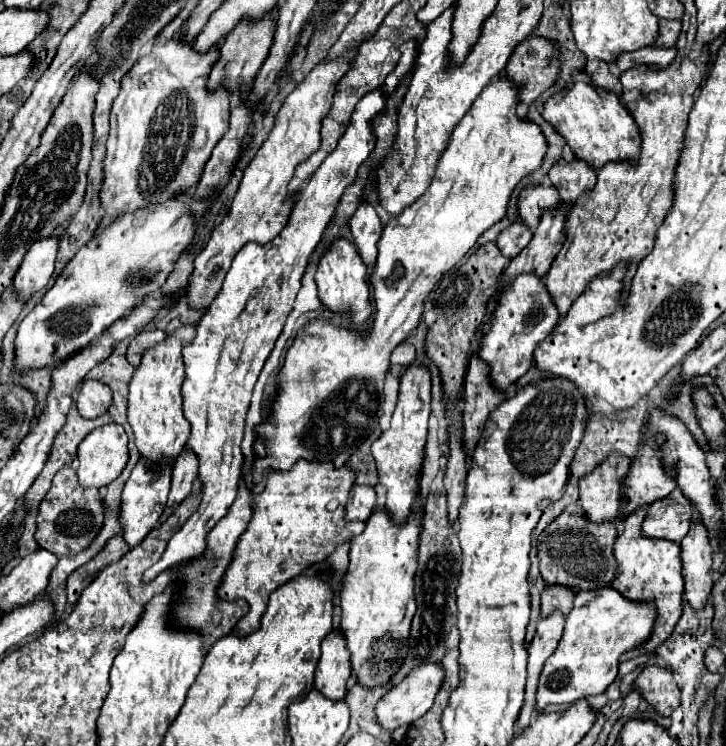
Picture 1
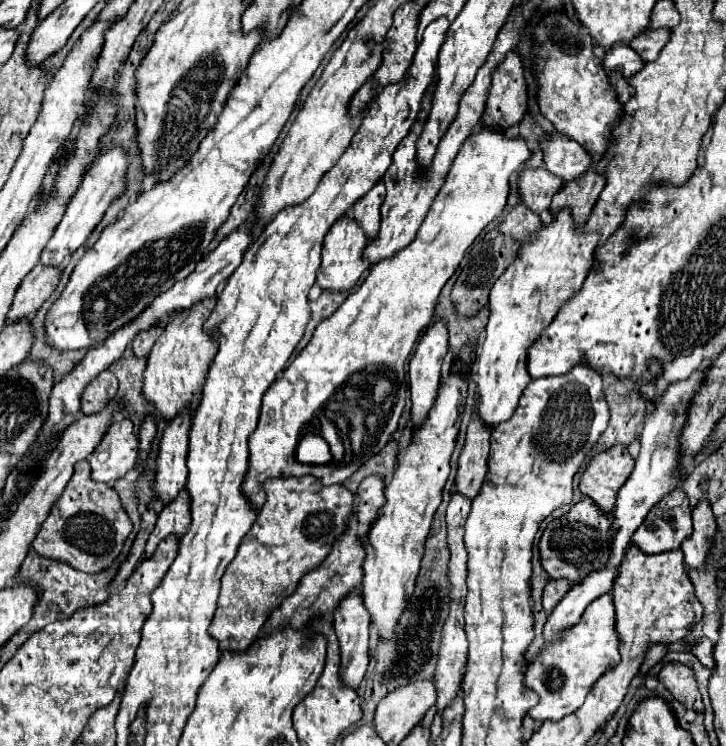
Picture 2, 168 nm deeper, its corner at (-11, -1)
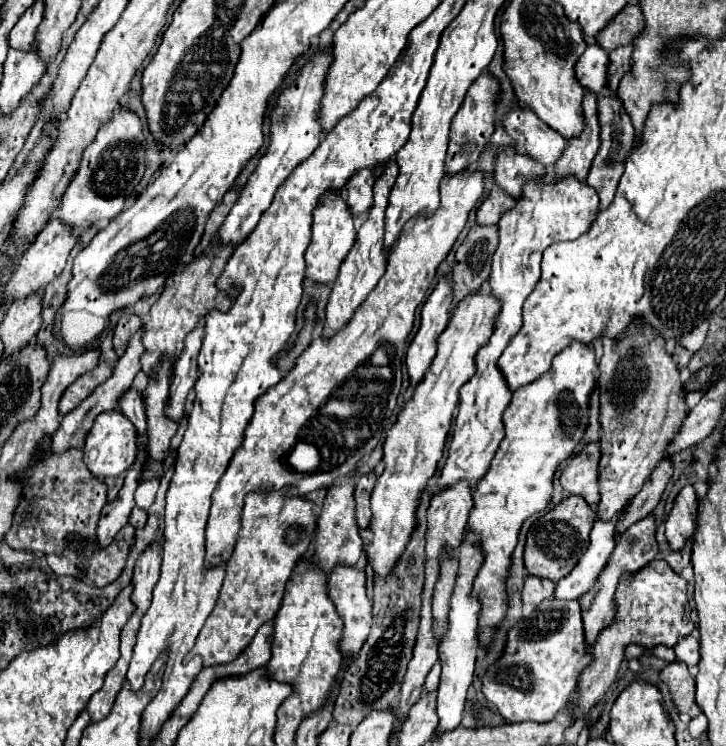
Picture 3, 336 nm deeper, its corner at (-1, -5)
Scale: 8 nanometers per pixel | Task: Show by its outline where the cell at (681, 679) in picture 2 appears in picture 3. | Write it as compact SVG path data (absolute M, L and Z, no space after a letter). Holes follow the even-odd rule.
M680 661L668 663L660 671L660 679L668 685L672 699L682 713L686 713L690 717L696 717L700 713L700 707L694 701L694 679L684 663L680 663Z

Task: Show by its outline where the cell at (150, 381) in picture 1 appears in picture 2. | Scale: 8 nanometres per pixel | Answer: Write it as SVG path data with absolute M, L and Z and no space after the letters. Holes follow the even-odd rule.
M216 297L204 299L198 305L174 315L148 355L142 393L144 399L152 403L154 411L168 423L182 411L196 409L196 405L200 403L204 381L208 379L208 365L216 355L216 341L202 331L204 321L210 317L214 309L214 303Z

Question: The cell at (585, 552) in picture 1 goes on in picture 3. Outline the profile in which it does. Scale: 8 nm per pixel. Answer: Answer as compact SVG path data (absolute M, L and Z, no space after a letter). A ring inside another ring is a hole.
M570 495L532 523L526 537L526 549L524 549L524 565L526 565L526 571L530 573L522 589L524 603L540 605L544 599L548 599L554 593L552 581L560 581L562 577L570 573L570 569L574 569L574 565L578 563L578 559L590 545L588 533L592 529L594 515L596 515L594 509L582 497Z

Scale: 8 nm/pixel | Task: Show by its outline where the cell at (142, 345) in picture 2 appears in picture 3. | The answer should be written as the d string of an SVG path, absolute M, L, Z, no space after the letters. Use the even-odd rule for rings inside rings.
M124 313L116 325L116 331L114 331L114 351L118 357L122 357L122 353L126 351L126 345L128 345L128 339L132 337L134 331L138 331L142 327L142 319L136 317L136 315L130 315L130 313Z

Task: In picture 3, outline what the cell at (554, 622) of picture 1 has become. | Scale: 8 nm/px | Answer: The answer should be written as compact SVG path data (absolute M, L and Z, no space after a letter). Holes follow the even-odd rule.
M620 511L614 519L610 521L596 521L596 525L590 531L590 547L588 551L582 555L582 561L578 561L578 565L568 573L568 577L562 577L562 581L556 583L556 599L580 599L586 589L590 589L596 581L596 577L600 575L600 571L604 569L608 557L614 551L616 545L616 521L624 511Z

